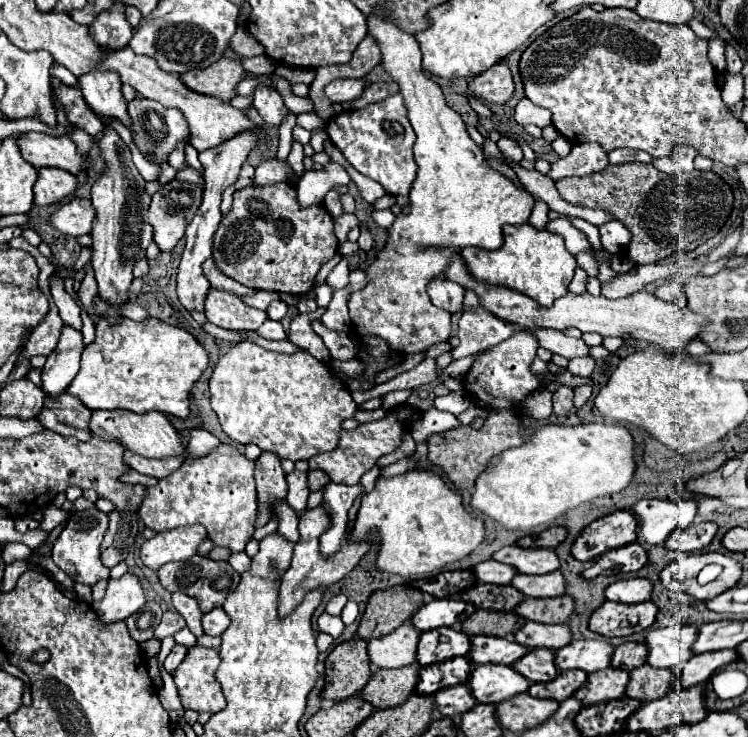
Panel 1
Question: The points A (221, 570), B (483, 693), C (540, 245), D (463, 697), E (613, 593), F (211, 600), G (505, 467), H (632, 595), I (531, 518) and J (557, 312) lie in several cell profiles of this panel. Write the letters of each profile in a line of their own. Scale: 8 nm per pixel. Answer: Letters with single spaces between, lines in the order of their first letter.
A F
B
C
D
E H
G I
J

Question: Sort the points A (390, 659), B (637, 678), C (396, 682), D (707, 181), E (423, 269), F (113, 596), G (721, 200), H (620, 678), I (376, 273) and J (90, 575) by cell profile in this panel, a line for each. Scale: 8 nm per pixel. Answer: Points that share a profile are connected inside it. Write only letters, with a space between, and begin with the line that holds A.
A
B
C
D G
E I
F
H
J

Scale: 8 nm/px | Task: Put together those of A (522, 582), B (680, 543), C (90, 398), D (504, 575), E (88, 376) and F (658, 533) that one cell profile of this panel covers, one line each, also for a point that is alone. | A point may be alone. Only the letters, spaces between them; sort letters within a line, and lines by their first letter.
A
B
C E
D
F

